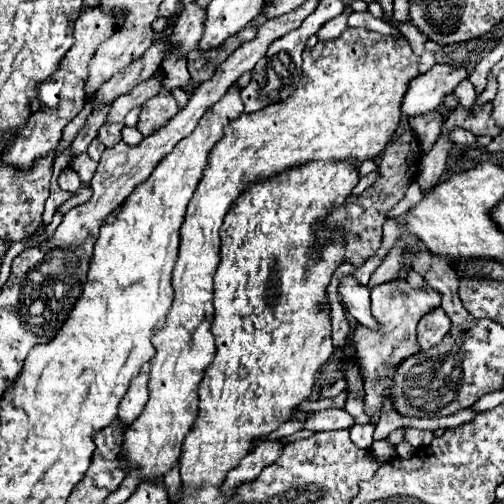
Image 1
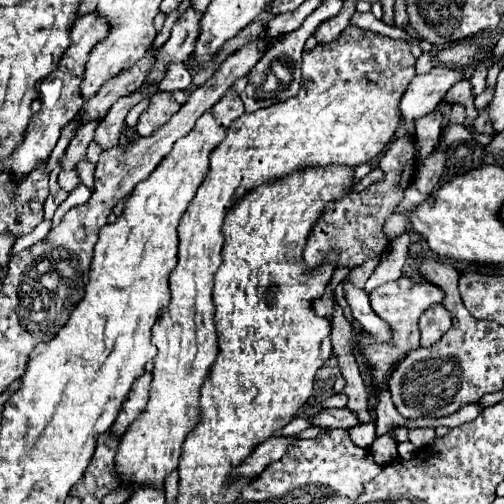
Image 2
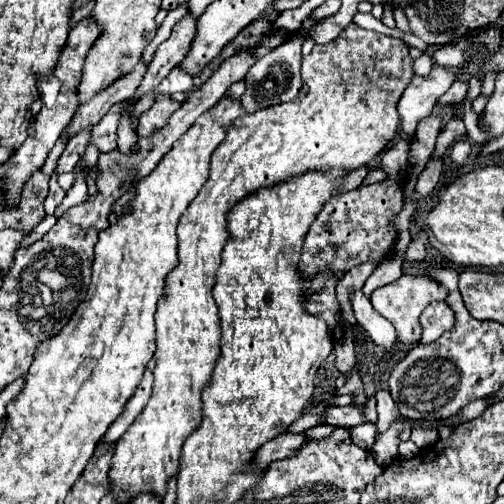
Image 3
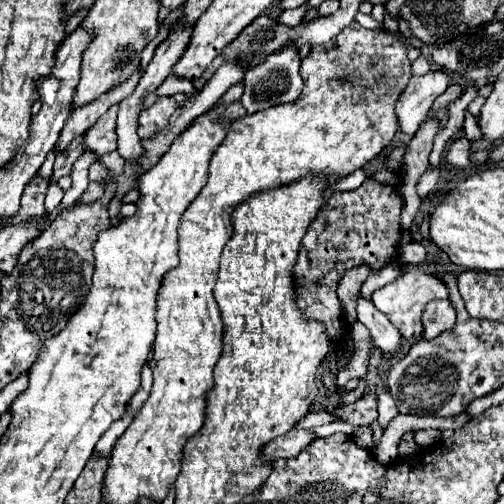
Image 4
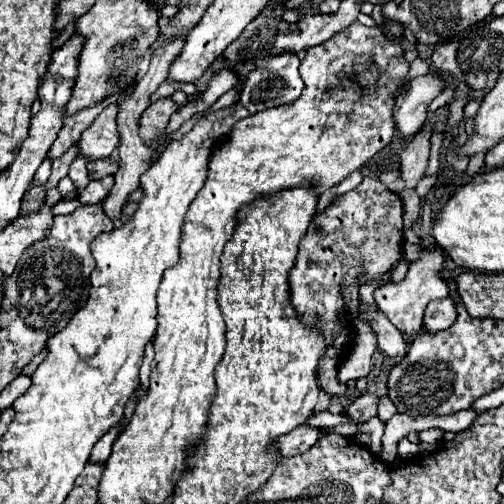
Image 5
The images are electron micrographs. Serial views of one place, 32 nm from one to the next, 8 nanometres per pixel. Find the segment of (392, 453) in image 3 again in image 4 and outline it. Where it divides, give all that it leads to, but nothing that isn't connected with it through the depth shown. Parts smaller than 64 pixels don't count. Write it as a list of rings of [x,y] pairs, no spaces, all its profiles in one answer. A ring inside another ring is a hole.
[[[462,412],[452,418],[436,418],[436,416],[424,416],[424,418],[414,418],[414,416],[404,416],[398,414],[388,428],[384,430],[380,442],[374,446],[374,456],[380,464],[388,466],[396,460],[398,456],[398,444],[402,440],[404,432],[416,432],[416,430],[426,430],[426,428],[436,428],[436,430],[458,430],[464,426],[470,418]]]

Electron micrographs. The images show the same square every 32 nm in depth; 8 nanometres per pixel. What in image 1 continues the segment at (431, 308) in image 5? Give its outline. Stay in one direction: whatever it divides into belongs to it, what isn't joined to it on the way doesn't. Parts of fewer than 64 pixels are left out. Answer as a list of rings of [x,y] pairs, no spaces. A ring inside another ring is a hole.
[[[442,308],[428,312],[418,324],[418,344],[422,350],[436,346],[450,330],[450,318]]]

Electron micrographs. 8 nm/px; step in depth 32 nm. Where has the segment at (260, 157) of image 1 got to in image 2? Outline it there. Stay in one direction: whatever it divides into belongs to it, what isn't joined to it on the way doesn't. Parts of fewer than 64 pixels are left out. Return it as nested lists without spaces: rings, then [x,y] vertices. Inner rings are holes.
[[[348,26],[338,40],[332,44],[316,44],[310,52],[304,52],[302,62],[302,82],[300,92],[282,104],[272,104],[268,108],[256,110],[252,114],[242,114],[236,118],[228,130],[226,138],[212,150],[210,168],[200,184],[196,196],[192,198],[182,222],[178,226],[178,264],[170,274],[170,290],[172,300],[164,310],[162,318],[154,326],[152,342],[158,348],[154,356],[152,368],[152,384],[150,384],[150,400],[144,412],[128,426],[122,434],[118,452],[116,452],[116,470],[124,480],[128,478],[134,486],[154,486],[162,488],[164,478],[178,468],[180,448],[184,438],[196,428],[200,420],[200,388],[214,364],[214,356],[218,354],[216,342],[216,326],[214,326],[214,302],[212,302],[212,286],[214,274],[222,262],[220,250],[224,244],[222,222],[232,204],[244,196],[250,188],[258,184],[266,184],[270,180],[278,180],[296,170],[302,170],[312,164],[346,164],[356,168],[358,164],[374,160],[384,146],[394,136],[400,124],[400,98],[406,92],[406,86],[416,76],[416,58],[410,52],[410,44],[406,40],[392,40],[388,36],[380,36],[356,26]]]

